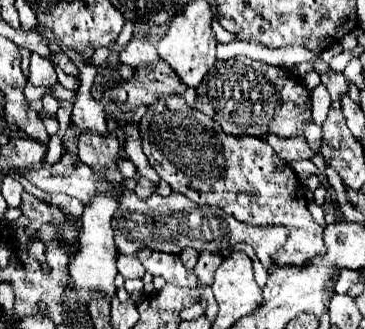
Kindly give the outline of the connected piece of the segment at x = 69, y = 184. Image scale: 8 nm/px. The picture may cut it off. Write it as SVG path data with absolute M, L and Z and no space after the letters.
M65 151L61 161L55 167L33 169L33 171L17 171L19 177L29 179L35 187L47 193L65 193L77 197L87 203L95 191L105 191L105 179L91 171L85 163L79 163L77 155Z

